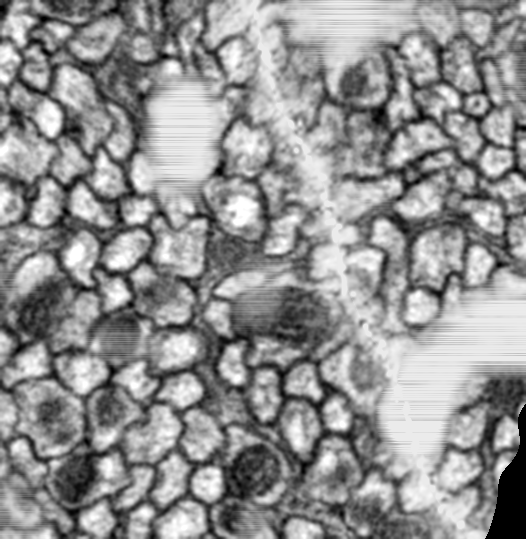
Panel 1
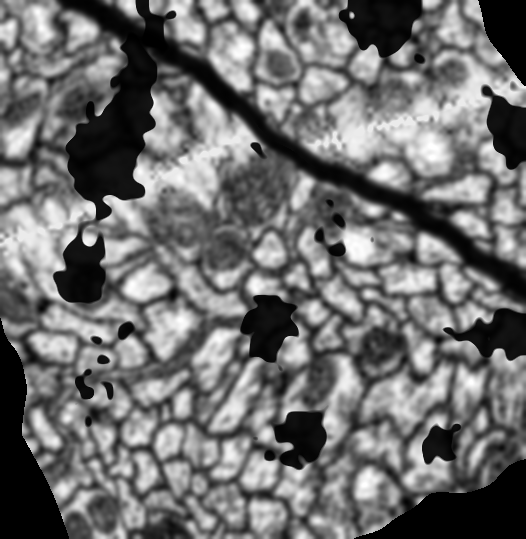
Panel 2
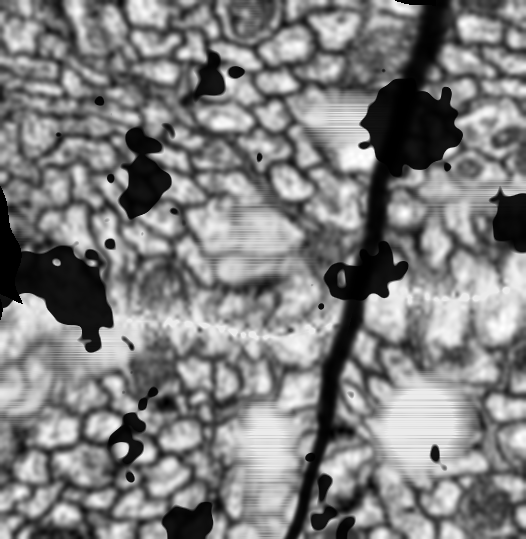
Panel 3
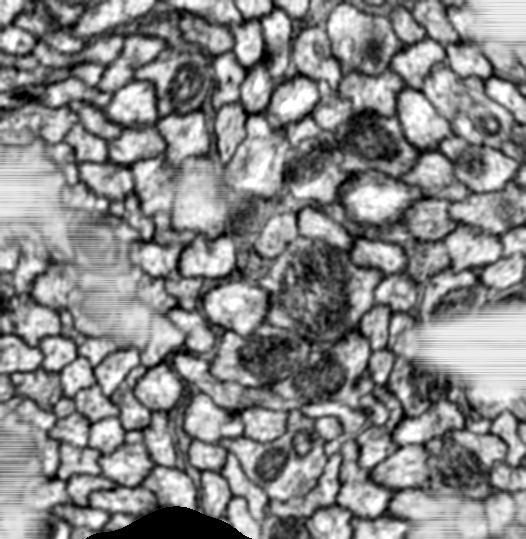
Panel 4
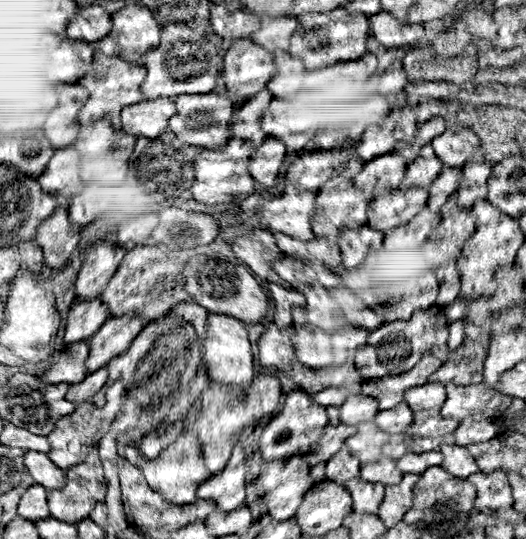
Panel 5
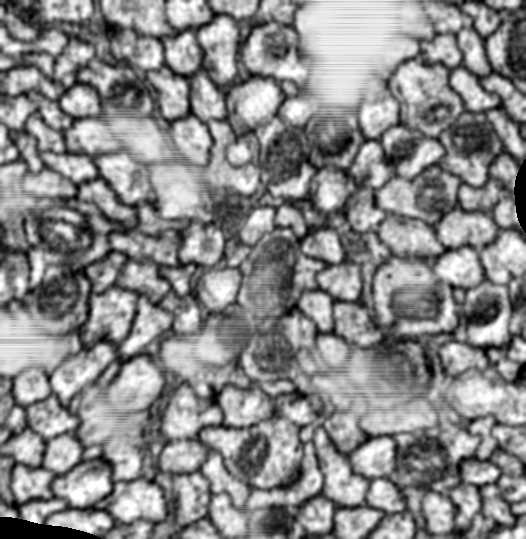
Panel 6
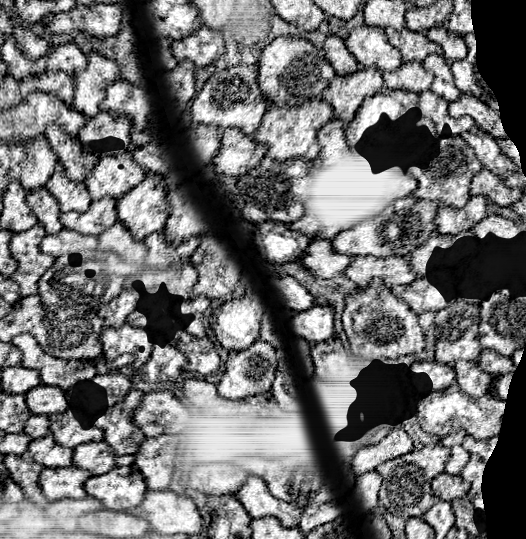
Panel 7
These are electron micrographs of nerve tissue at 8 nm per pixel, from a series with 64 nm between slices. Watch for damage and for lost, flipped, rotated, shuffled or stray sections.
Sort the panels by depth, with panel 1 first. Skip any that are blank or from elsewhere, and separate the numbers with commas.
1, 2, 4, 6, 7, 3, 5

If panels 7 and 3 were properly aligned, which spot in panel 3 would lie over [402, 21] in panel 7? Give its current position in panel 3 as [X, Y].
[500, 40]

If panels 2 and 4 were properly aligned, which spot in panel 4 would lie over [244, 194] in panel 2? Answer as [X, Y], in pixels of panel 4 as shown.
[329, 313]

